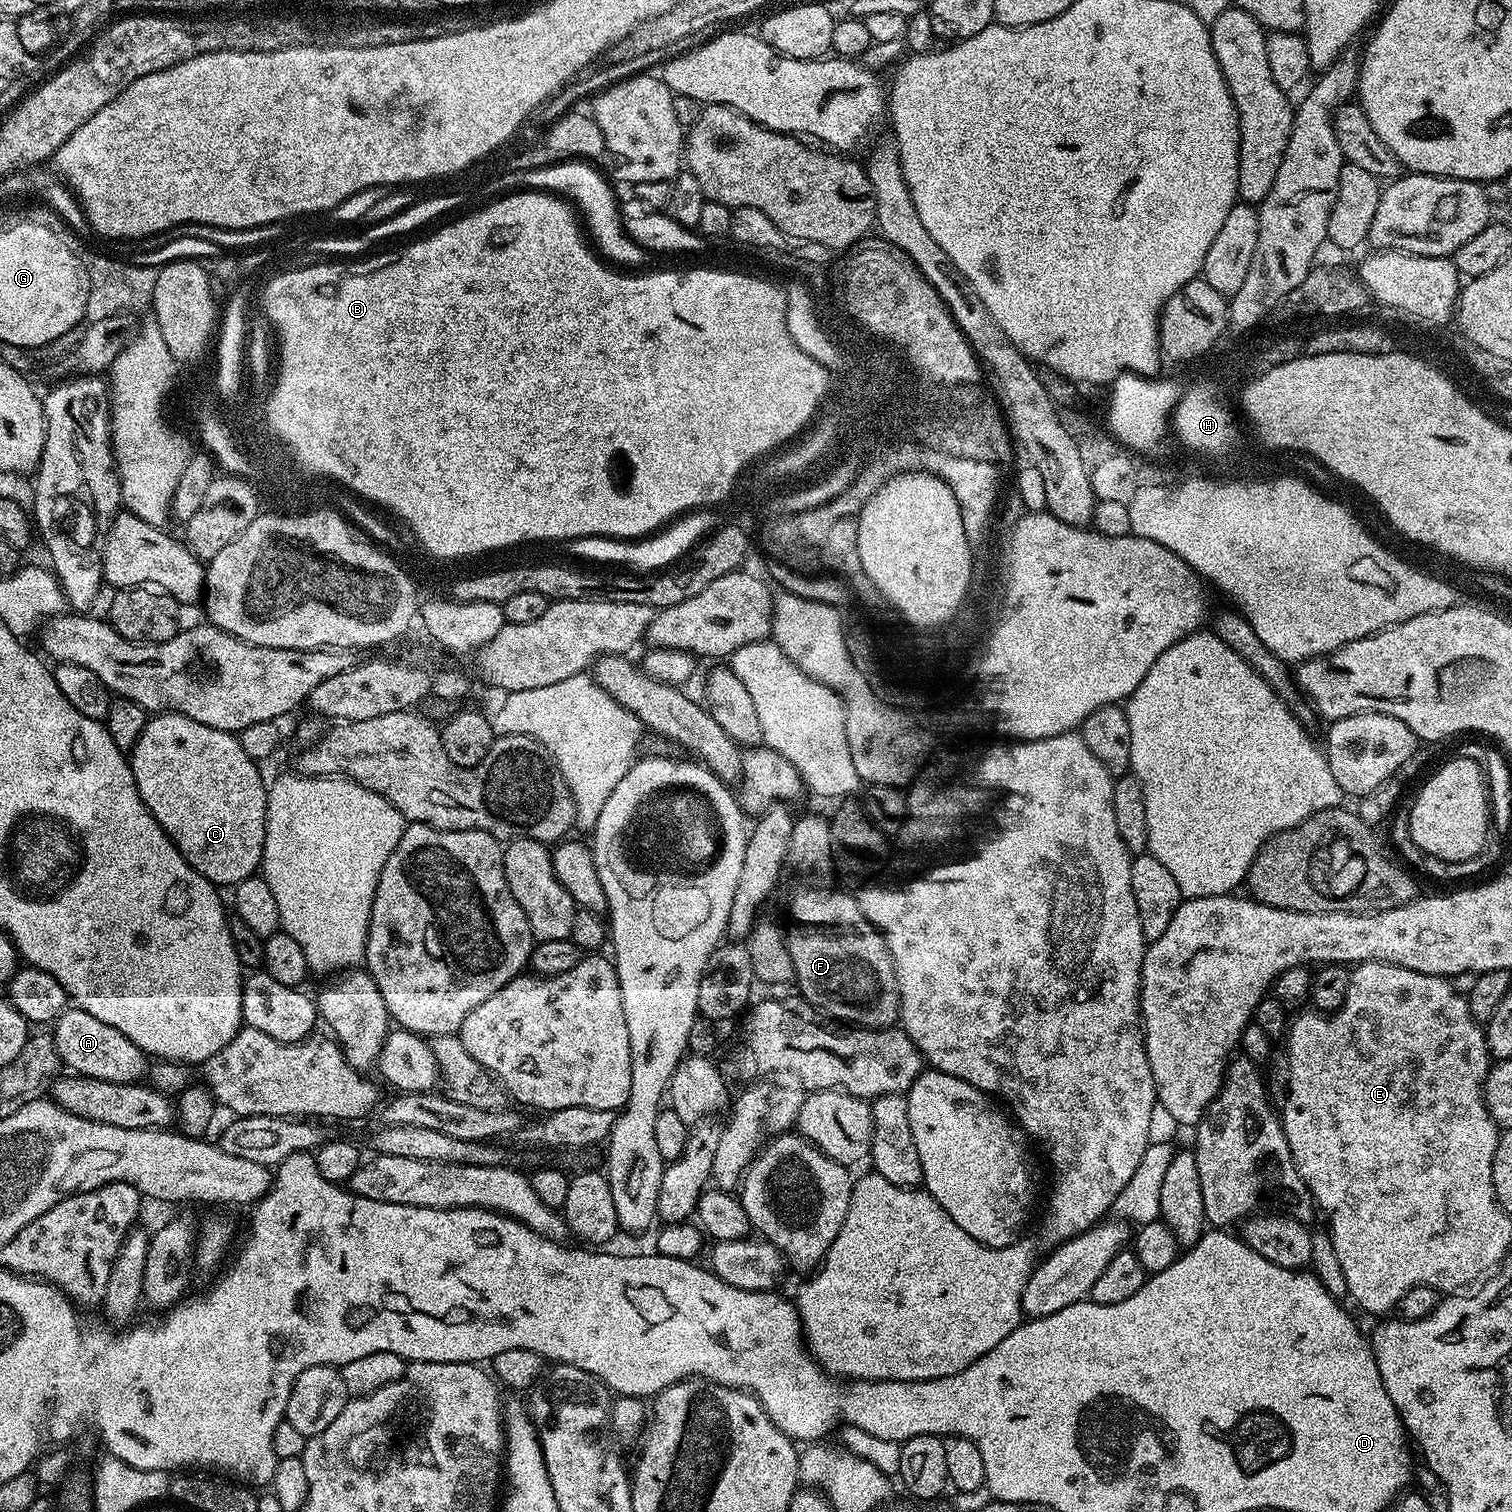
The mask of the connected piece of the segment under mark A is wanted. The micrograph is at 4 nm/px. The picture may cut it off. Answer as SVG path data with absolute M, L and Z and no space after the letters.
M69 1006L51 1025L50 1035L58 1050L61 1065L69 1073L77 1076L98 1078L102 1082L122 1082L135 1084L145 1079L150 1067L149 1057L122 1030L114 1030L114 1026L106 1026L99 1018L86 1014L86 1010Z

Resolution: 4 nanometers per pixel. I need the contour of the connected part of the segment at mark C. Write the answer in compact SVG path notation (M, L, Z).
M162 712L145 719L144 729L140 731L136 739L136 745L130 750L130 763L141 802L147 806L150 814L154 814L154 818L160 823L162 830L166 830L166 834L172 839L174 846L182 854L182 858L186 858L190 867L198 870L198 874L202 874L211 884L217 886L223 886L223 884L235 886L241 884L246 878L257 875L264 859L268 790L266 780L260 777L261 765L252 760L250 754L246 754L246 750L242 750L239 735L214 730L210 726L202 726L202 722L194 722L194 718L186 718L177 712Z

